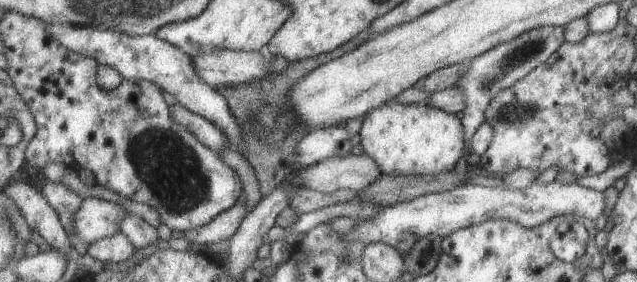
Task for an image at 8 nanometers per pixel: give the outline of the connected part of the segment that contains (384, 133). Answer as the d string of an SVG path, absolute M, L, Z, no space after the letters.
M393 101L371 111L360 129L364 153L381 169L382 175L433 176L456 168L463 153L463 129L454 114L424 103L405 105Z

